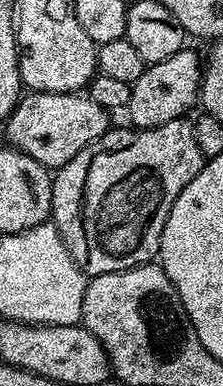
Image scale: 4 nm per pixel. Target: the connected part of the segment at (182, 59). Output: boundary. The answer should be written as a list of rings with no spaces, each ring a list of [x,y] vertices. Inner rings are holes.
[[[192,48],[180,49],[171,59],[163,59],[154,65],[146,64],[143,75],[135,79],[135,83],[129,87],[131,99],[127,116],[128,124],[134,129],[154,129],[163,123],[184,118],[185,113],[192,105],[196,106],[201,91],[201,75],[203,72],[203,61],[196,57]]]

